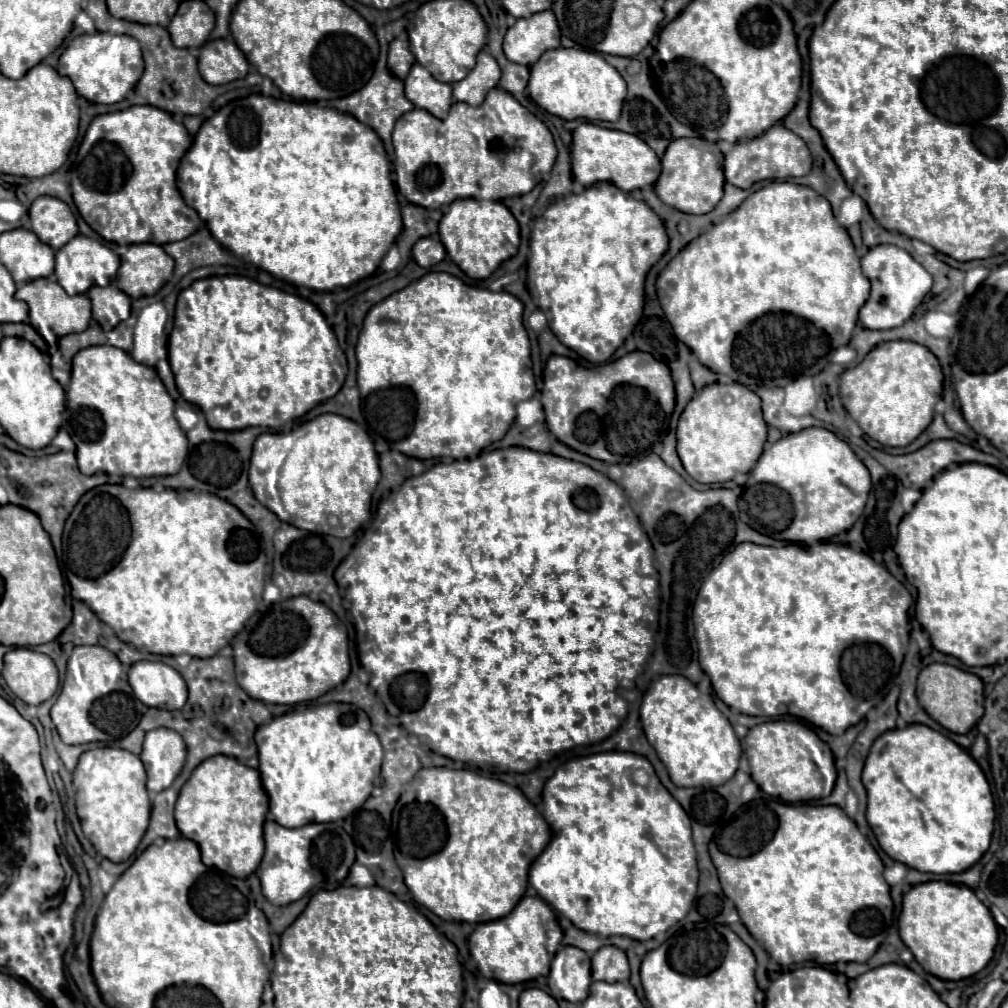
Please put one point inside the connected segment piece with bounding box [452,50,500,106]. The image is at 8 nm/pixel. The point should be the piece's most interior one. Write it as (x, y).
(484, 76)

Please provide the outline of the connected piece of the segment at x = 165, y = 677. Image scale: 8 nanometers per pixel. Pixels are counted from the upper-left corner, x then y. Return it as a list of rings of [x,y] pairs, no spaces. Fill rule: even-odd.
[[[136,662],[128,672],[134,696],[152,708],[180,710],[188,700],[184,678],[164,662]]]

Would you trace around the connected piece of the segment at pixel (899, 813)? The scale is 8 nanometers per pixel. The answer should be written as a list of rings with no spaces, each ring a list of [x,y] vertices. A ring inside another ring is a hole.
[[[924,724],[894,728],[876,738],[864,762],[862,784],[868,794],[866,820],[880,848],[896,862],[920,872],[964,872],[988,850],[994,830],[994,798],[976,760],[956,742]]]

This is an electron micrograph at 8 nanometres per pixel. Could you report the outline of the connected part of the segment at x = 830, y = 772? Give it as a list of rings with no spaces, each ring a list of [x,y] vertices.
[[[777,719],[748,730],[746,756],[752,780],[768,796],[788,804],[820,800],[831,794],[837,771],[833,754],[826,743],[806,724],[794,719]]]

